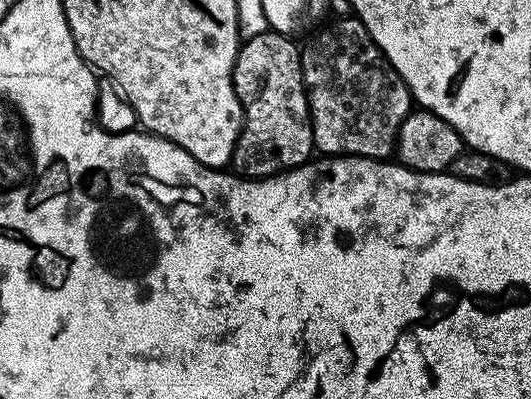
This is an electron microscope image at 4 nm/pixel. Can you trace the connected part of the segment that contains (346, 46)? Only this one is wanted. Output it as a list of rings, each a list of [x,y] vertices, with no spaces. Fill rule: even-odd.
[[[339,17],[334,21],[336,23],[332,27],[324,26],[318,32],[320,35],[301,51],[303,88],[307,90],[312,144],[327,157],[348,154],[384,160],[394,152],[398,129],[412,110],[411,91],[395,72],[391,62],[383,56],[382,49],[375,44],[359,18]]]

